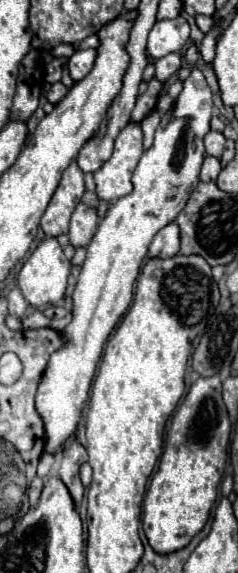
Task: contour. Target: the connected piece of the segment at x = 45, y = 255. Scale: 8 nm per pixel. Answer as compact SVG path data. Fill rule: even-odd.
M45 238L19 272L19 288L33 308L55 304L67 288L71 264L55 238Z

